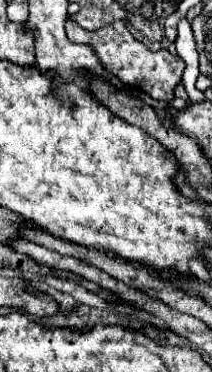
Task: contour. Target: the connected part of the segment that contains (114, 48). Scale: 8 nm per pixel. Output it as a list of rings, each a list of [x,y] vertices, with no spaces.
[[[66,20],[66,34],[74,42],[94,46],[104,68],[108,72],[112,72],[114,76],[118,76],[130,88],[134,88],[138,92],[142,90],[144,94],[152,96],[154,100],[164,100],[164,102],[174,100],[174,88],[180,84],[182,72],[186,68],[186,64],[180,56],[172,56],[166,48],[152,52],[148,46],[144,46],[140,40],[136,40],[120,20],[106,24],[106,26],[102,26],[100,30],[94,30],[94,32],[80,28],[78,24],[74,24],[74,20]]]

